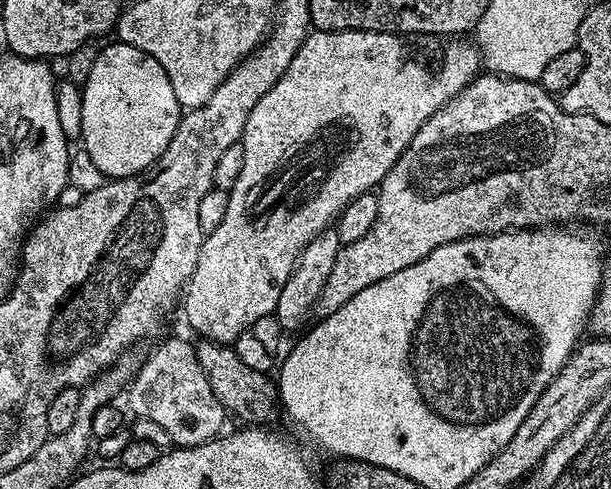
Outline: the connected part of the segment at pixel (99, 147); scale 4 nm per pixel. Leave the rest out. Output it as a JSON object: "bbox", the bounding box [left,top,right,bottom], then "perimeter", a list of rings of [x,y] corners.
{"bbox":[80,44,184,179],"perimeter":[[[113,44],[91,63],[90,74],[82,85],[84,115],[80,141],[106,179],[131,177],[156,163],[156,159],[164,155],[168,143],[172,143],[172,135],[176,135],[176,127],[184,112],[182,104],[176,99],[176,91],[172,91],[172,82],[164,67],[160,67],[152,55],[131,45]]]}

